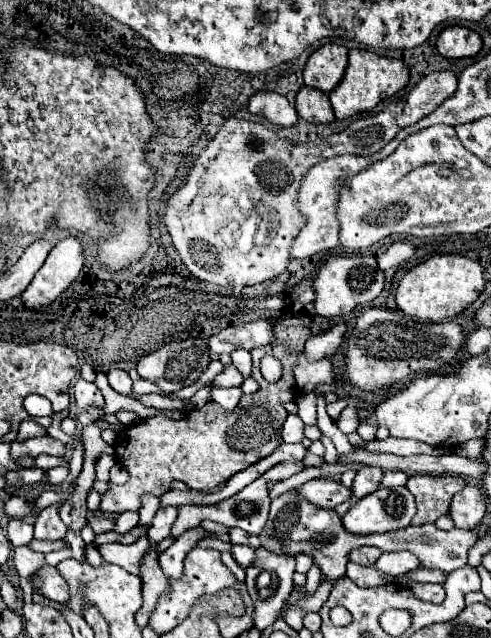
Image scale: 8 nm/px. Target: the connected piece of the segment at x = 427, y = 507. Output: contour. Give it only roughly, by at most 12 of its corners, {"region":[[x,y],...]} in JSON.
{"region":[[411,475],[417,501],[411,523],[447,515],[467,481],[459,475]]}

